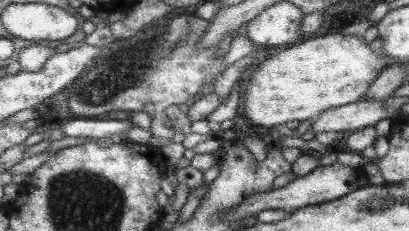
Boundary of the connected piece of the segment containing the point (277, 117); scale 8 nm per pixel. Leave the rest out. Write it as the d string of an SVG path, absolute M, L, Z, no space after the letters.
M328 33L320 37L303 41L287 49L277 51L276 54L267 54L258 66L253 68L251 78L242 86L243 112L248 120L257 126L276 127L285 125L291 120L311 120L321 116L323 112L353 104L362 100L371 83L375 81L375 66L377 76L385 68L383 54L377 54L366 43L361 35L344 36L341 33Z

